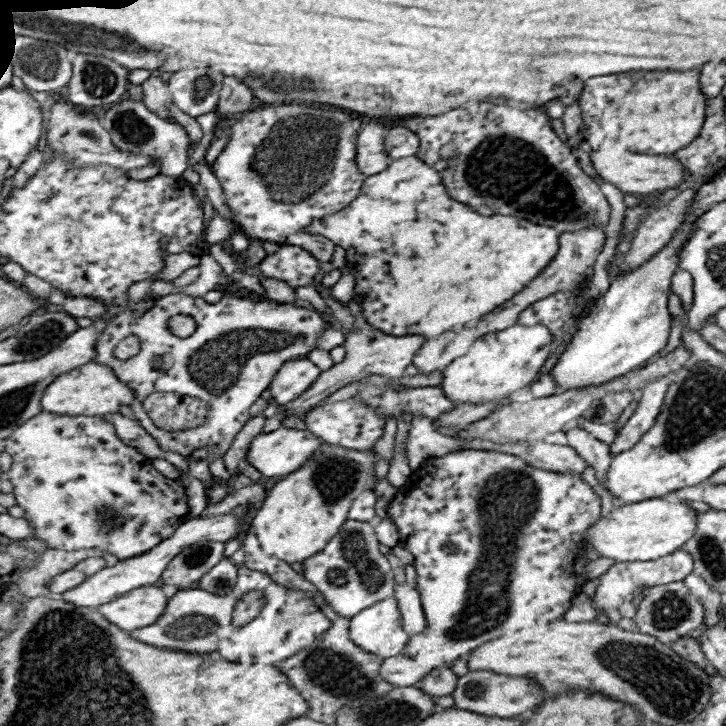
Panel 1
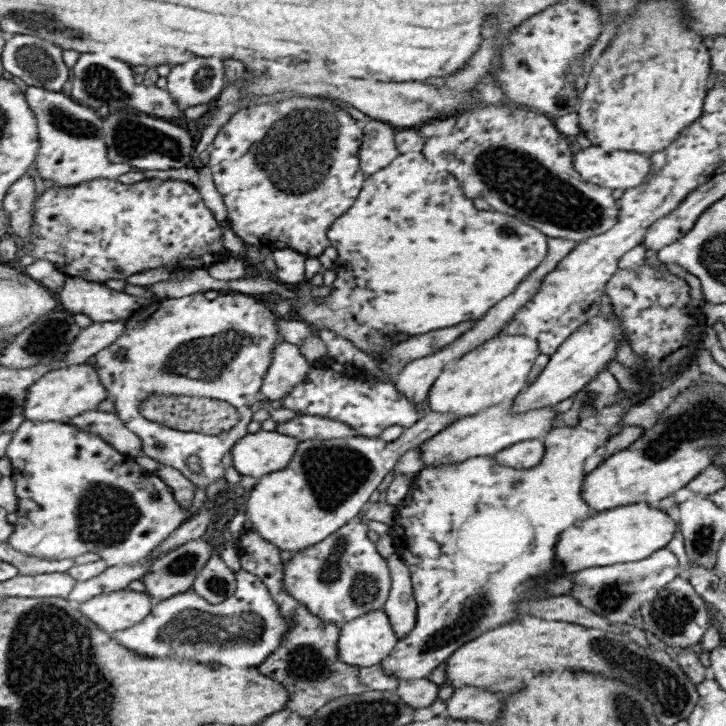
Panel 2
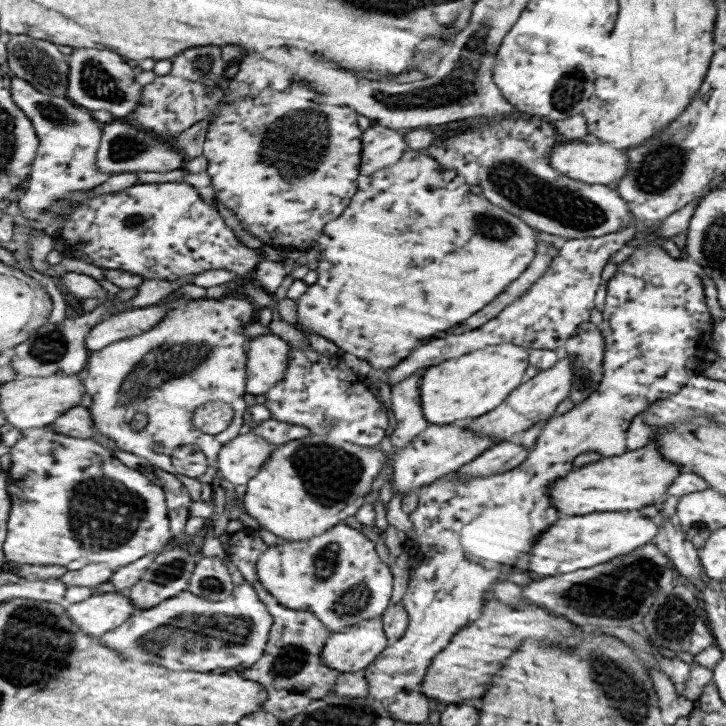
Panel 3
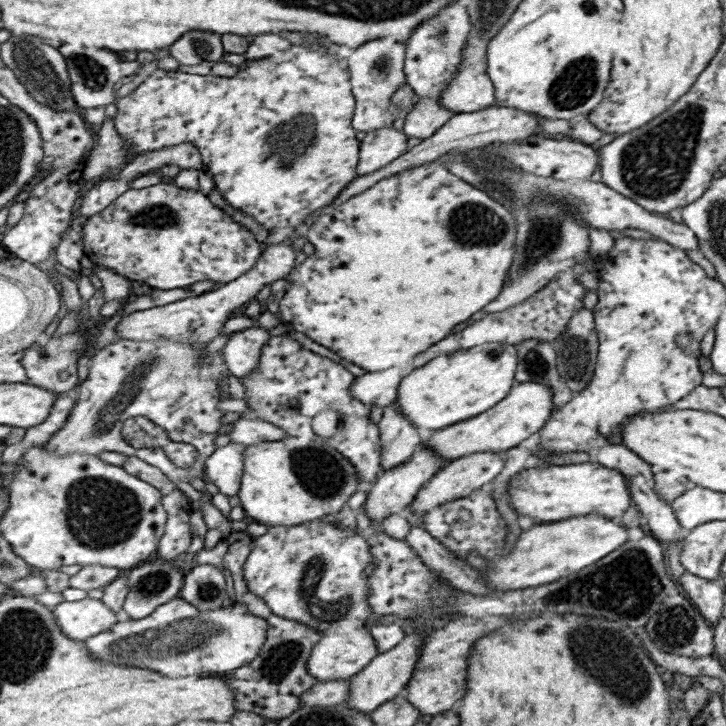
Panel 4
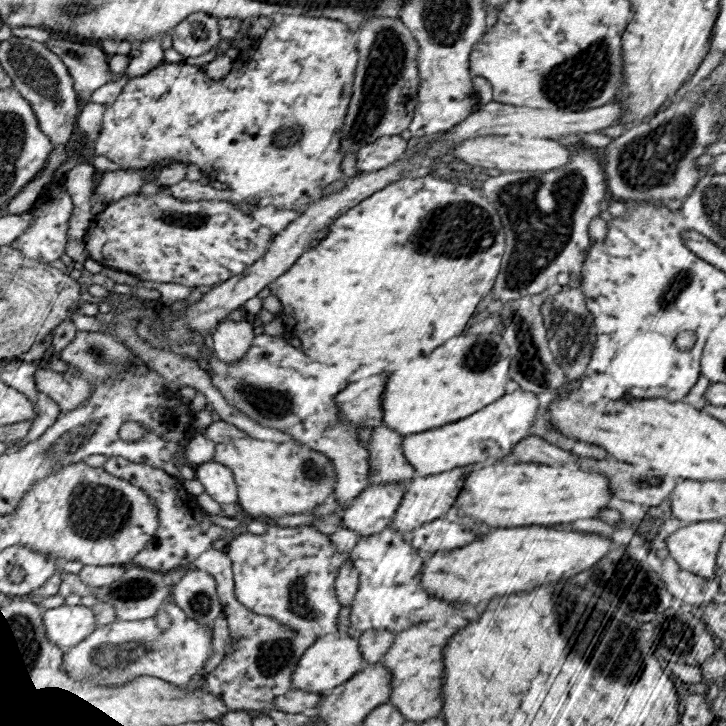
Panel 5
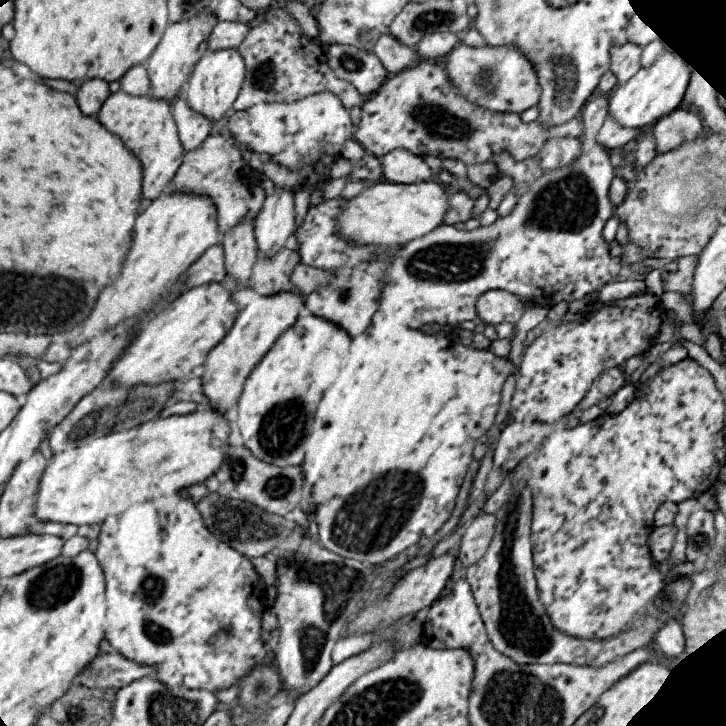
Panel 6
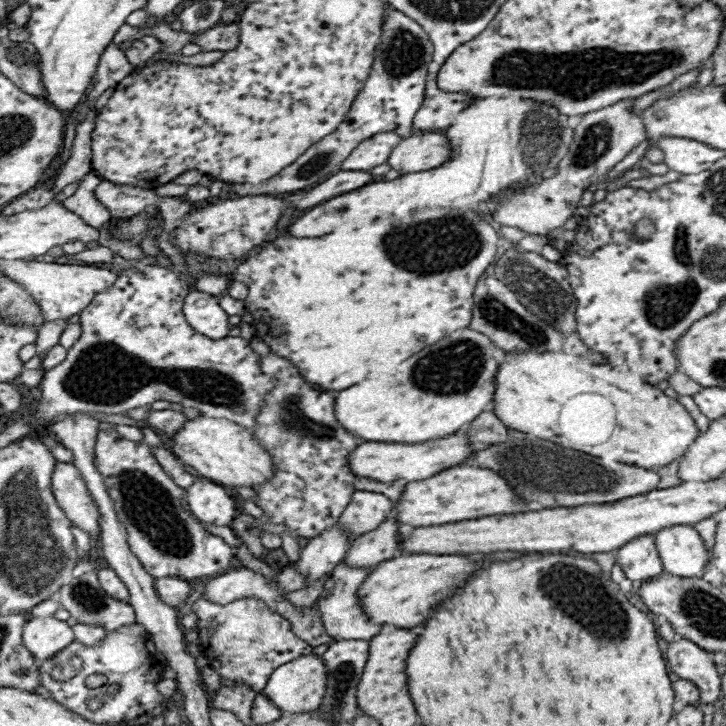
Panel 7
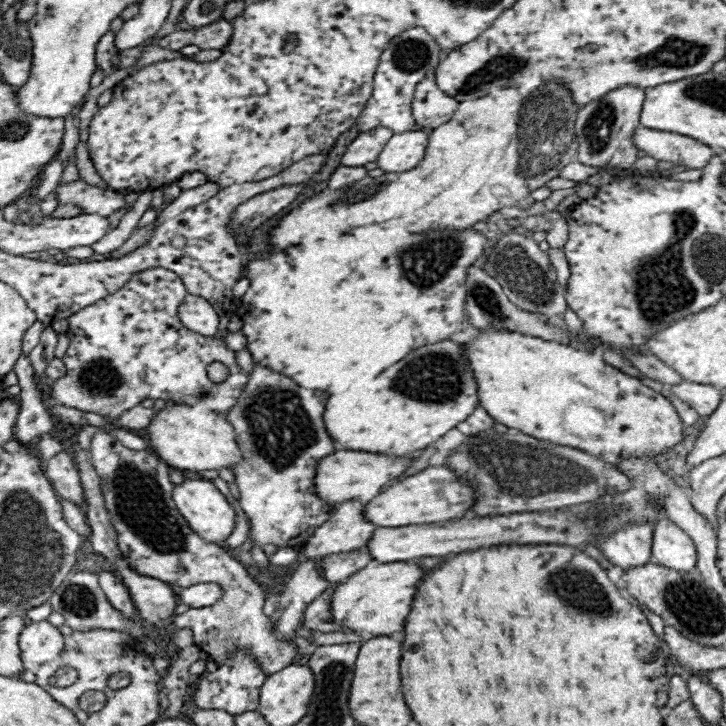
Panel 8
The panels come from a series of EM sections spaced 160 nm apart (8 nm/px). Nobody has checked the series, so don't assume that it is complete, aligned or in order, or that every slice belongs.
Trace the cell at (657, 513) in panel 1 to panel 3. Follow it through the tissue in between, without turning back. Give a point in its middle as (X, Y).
(581, 542)

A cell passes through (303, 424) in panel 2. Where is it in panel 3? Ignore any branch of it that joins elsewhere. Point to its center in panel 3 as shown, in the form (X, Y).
(279, 433)

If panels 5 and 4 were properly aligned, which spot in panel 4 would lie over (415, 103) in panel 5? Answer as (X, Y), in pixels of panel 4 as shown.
(415, 103)

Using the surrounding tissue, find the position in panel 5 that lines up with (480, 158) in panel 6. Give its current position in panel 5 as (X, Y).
(146, 456)

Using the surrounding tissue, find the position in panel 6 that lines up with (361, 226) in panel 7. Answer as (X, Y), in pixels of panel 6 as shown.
(447, 471)

